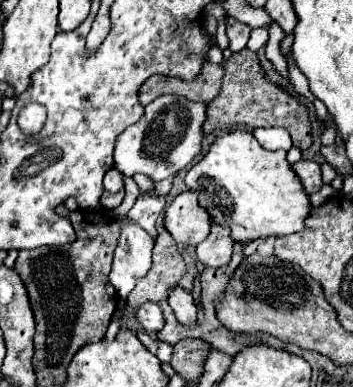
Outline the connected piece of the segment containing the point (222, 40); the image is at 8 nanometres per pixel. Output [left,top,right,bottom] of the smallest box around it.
[216,17,229,51]

